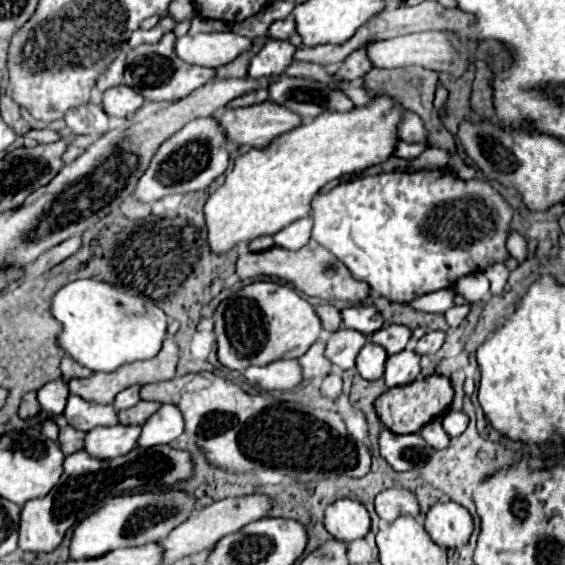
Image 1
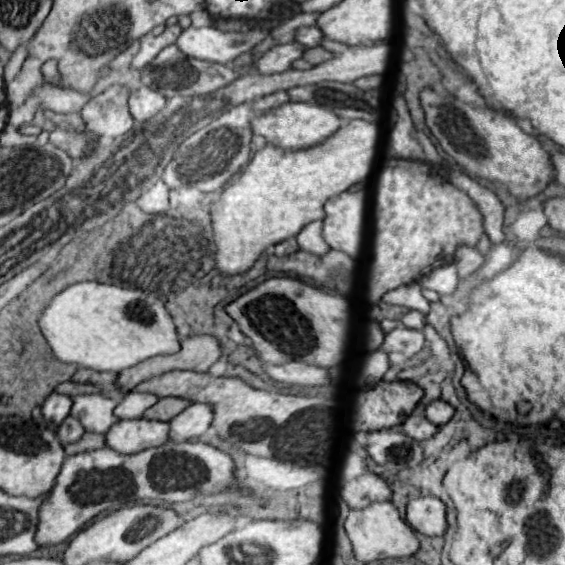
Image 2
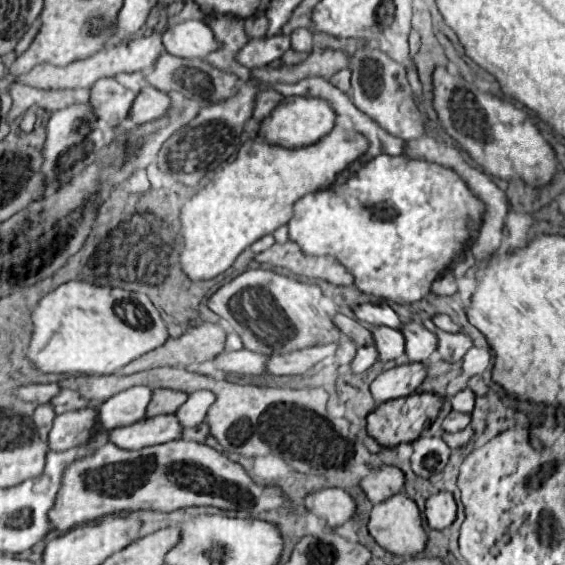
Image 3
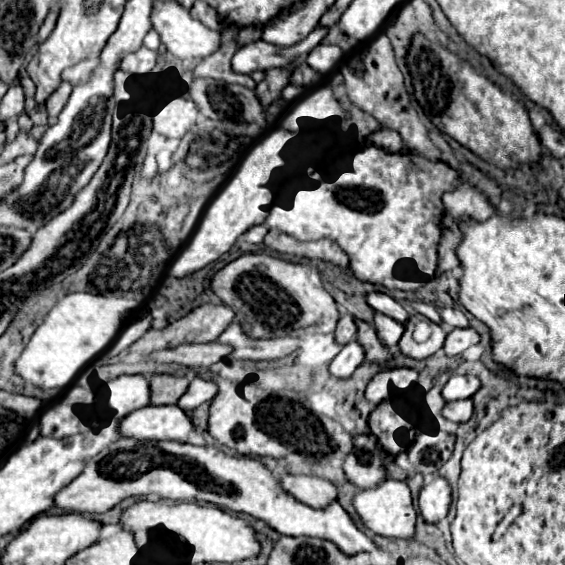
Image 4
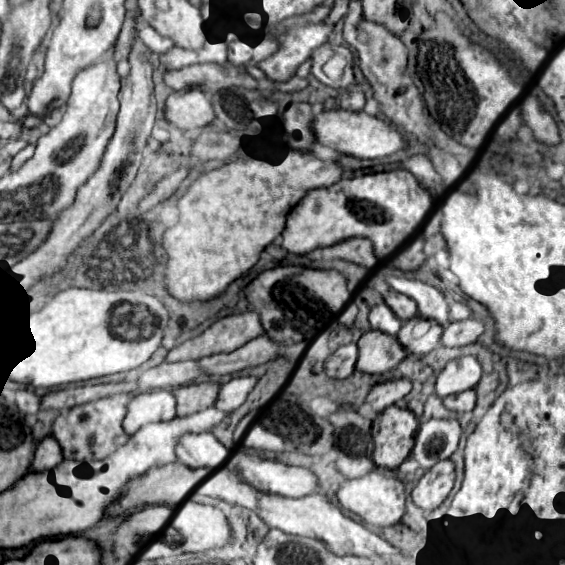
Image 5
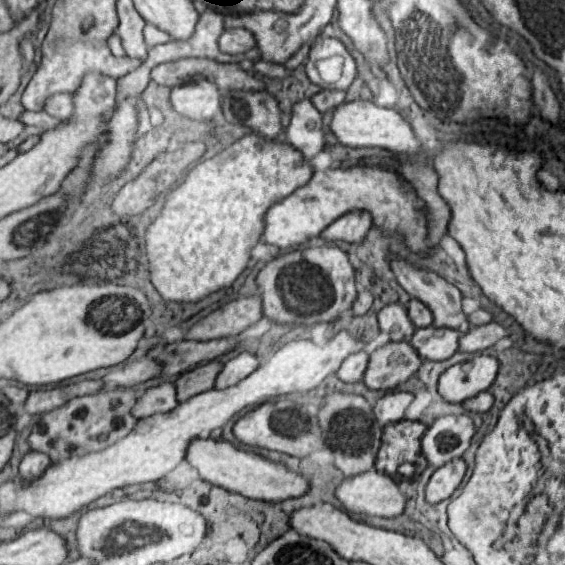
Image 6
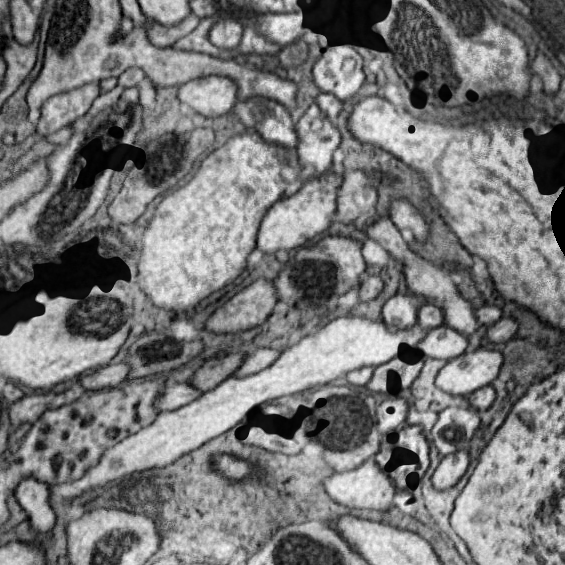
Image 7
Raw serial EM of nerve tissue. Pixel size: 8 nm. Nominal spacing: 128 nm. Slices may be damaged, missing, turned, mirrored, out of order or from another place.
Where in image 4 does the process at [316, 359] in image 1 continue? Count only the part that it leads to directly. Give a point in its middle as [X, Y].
[261, 350]

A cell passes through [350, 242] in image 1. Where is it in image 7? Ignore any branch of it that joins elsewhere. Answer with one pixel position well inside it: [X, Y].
[290, 224]

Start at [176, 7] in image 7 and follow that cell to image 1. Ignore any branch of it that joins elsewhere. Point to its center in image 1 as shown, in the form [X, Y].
[209, 50]

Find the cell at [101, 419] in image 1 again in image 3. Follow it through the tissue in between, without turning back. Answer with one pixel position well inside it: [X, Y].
[67, 401]

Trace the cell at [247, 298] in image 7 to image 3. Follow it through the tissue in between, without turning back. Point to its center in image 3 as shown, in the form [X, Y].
[206, 342]

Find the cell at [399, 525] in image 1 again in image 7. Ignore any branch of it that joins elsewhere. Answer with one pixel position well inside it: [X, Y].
[368, 487]

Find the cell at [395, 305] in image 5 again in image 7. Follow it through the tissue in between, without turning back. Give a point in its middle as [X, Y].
[428, 316]

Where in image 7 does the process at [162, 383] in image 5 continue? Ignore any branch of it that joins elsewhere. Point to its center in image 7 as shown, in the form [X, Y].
[111, 376]

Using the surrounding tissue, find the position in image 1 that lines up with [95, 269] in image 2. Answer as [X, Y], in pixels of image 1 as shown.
[85, 268]

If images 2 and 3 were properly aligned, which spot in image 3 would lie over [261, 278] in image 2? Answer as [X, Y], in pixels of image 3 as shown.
[237, 275]

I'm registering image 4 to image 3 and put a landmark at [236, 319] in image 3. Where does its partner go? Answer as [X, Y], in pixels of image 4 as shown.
[227, 310]

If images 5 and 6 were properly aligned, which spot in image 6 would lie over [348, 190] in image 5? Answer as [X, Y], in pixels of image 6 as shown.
[335, 179]

